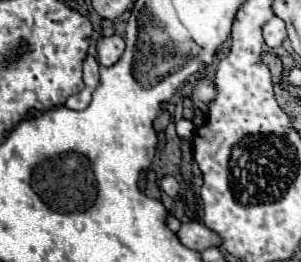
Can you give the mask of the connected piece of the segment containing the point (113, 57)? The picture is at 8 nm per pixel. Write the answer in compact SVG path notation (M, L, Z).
M116 34L100 38L96 44L96 52L98 52L98 62L102 66L112 66L118 62L118 58L124 52L124 38L120 38Z

